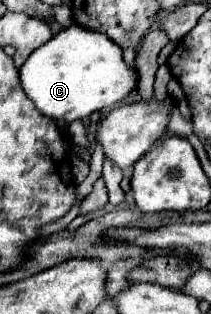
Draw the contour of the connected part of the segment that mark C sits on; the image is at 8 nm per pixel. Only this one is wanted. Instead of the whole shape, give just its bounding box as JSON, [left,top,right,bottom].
[19,24,139,124]

